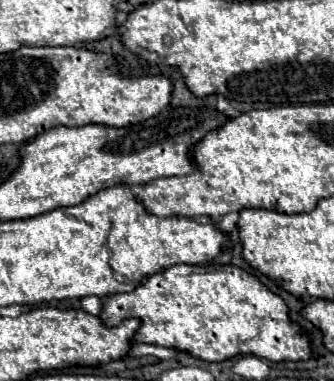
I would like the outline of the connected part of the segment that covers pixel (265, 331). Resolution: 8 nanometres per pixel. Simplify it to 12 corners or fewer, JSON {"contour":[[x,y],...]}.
{"contour":[[176,264],[104,326],[206,362],[310,358],[284,300],[236,266]]}

